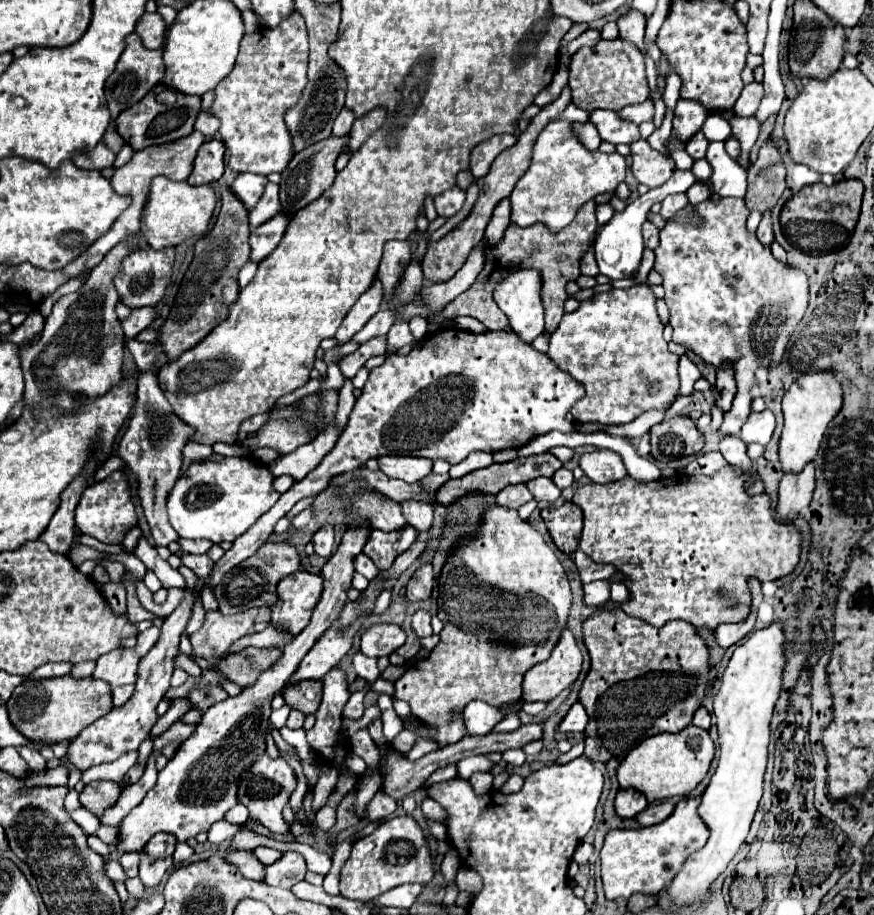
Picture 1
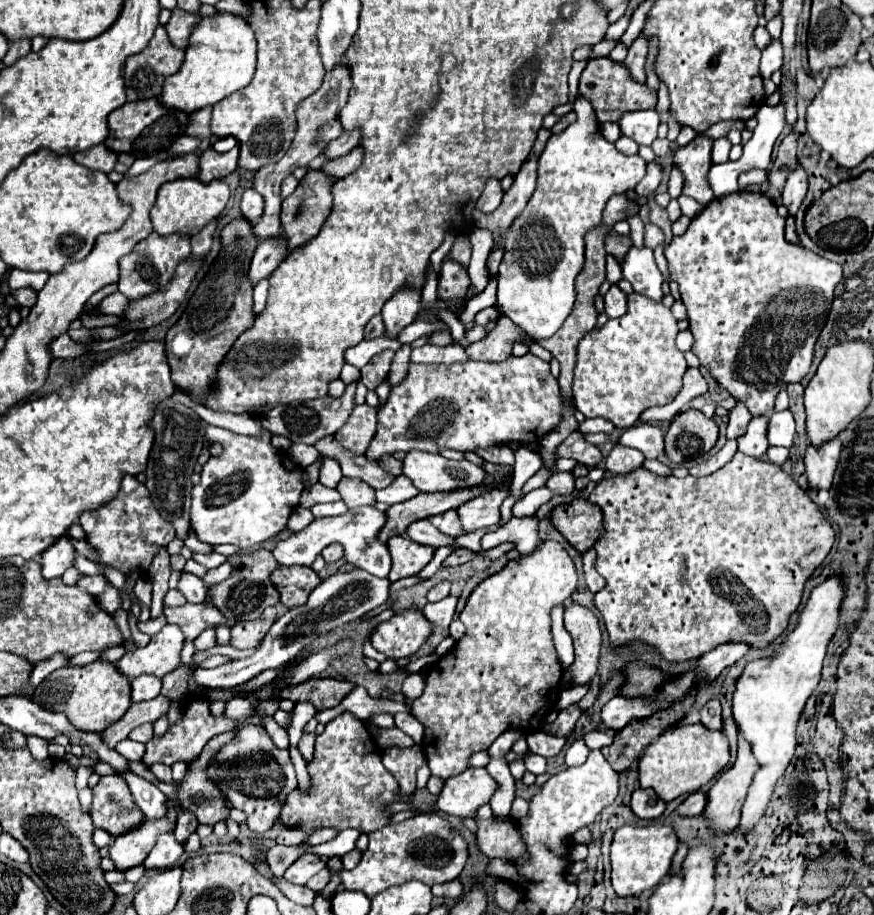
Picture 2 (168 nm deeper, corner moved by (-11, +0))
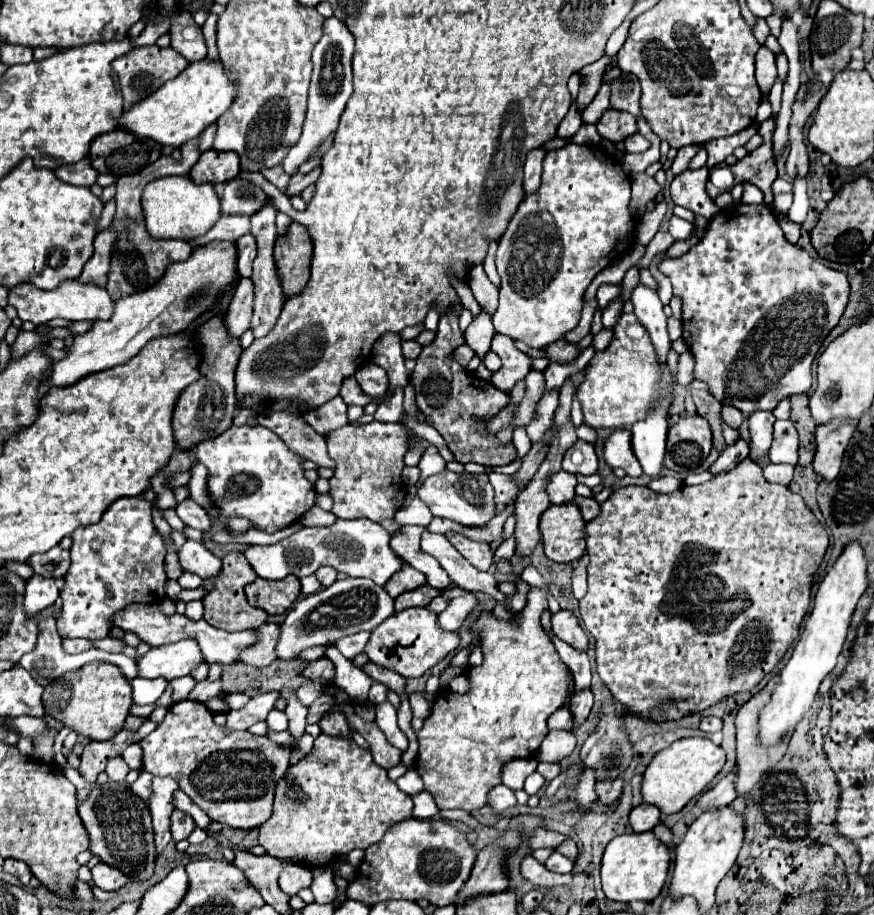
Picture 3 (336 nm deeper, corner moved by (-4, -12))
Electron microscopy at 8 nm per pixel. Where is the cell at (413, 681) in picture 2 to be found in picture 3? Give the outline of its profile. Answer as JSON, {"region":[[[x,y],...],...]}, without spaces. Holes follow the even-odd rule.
{"region":[[[411,694],[411,696],[409,696],[409,700],[411,700],[413,716],[415,716],[415,718],[425,720],[425,718],[429,716],[429,712],[431,712],[431,702],[427,702],[421,694]]]}

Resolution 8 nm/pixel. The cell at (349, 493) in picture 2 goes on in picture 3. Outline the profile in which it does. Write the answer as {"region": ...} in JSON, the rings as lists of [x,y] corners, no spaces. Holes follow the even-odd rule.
{"region":[[[371,422],[365,426],[343,426],[327,434],[329,456],[335,460],[335,476],[331,482],[333,514],[337,518],[367,518],[381,524],[391,536],[401,532],[395,522],[395,496],[405,488],[403,484],[403,456],[407,454],[407,430],[401,424]]]}

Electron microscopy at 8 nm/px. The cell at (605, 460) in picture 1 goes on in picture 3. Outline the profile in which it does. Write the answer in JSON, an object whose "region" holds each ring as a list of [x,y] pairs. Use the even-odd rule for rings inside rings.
{"region":[[[631,428],[629,430],[615,430],[605,442],[605,462],[611,468],[623,468],[629,476],[641,476],[643,470],[635,454],[631,454]]]}

